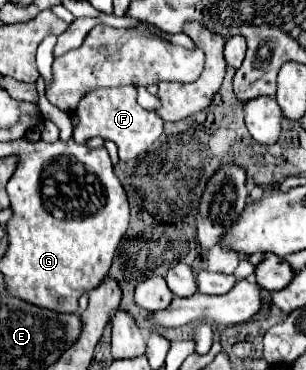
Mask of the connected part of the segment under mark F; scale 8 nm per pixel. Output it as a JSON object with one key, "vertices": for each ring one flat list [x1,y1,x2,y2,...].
{"vertices":[[133,85,125,87,97,87,97,91,89,91,85,99,77,105,77,125,73,131,75,143,85,145,91,137,103,137,117,145,119,159,131,161,137,159,137,155,145,153,161,135,165,121,147,109,143,109,137,103,137,89]]}

